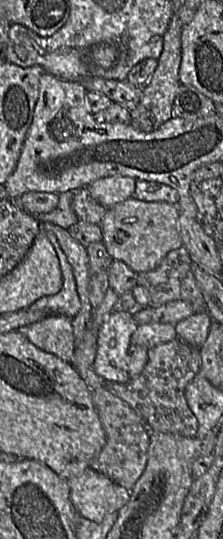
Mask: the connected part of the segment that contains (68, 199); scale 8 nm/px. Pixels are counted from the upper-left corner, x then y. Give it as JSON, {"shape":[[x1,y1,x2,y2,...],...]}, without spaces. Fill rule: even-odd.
{"shape":[[87,187,76,190,68,190,59,194,61,208,68,208,72,205,79,221,100,224,103,220,107,208,94,199]]}

